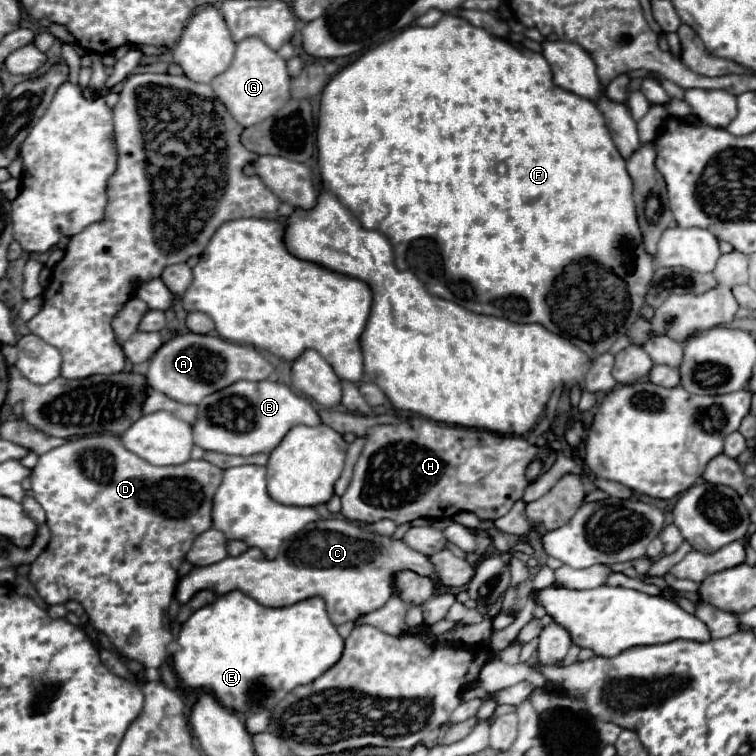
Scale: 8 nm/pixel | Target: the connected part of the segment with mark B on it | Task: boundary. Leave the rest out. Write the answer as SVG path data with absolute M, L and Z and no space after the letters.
M237 381L229 385L223 391L217 391L213 395L207 395L197 411L197 423L193 427L195 445L199 445L205 451L217 451L217 453L229 453L229 455L255 455L255 453L271 453L285 433L295 425L319 425L319 413L311 405L311 401L291 387L283 383L273 381Z

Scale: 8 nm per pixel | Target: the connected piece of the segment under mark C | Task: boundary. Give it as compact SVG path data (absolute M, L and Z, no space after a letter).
M327 519L307 525L301 533L287 539L273 561L265 559L263 553L253 547L239 557L225 557L215 565L193 567L191 573L179 581L175 597L183 605L195 593L205 589L215 595L239 589L267 607L287 607L307 597L323 597L329 619L335 625L341 625L359 615L381 609L395 591L393 575L403 569L411 569L419 575L433 575L429 559L407 547L403 541L369 533L353 521Z

